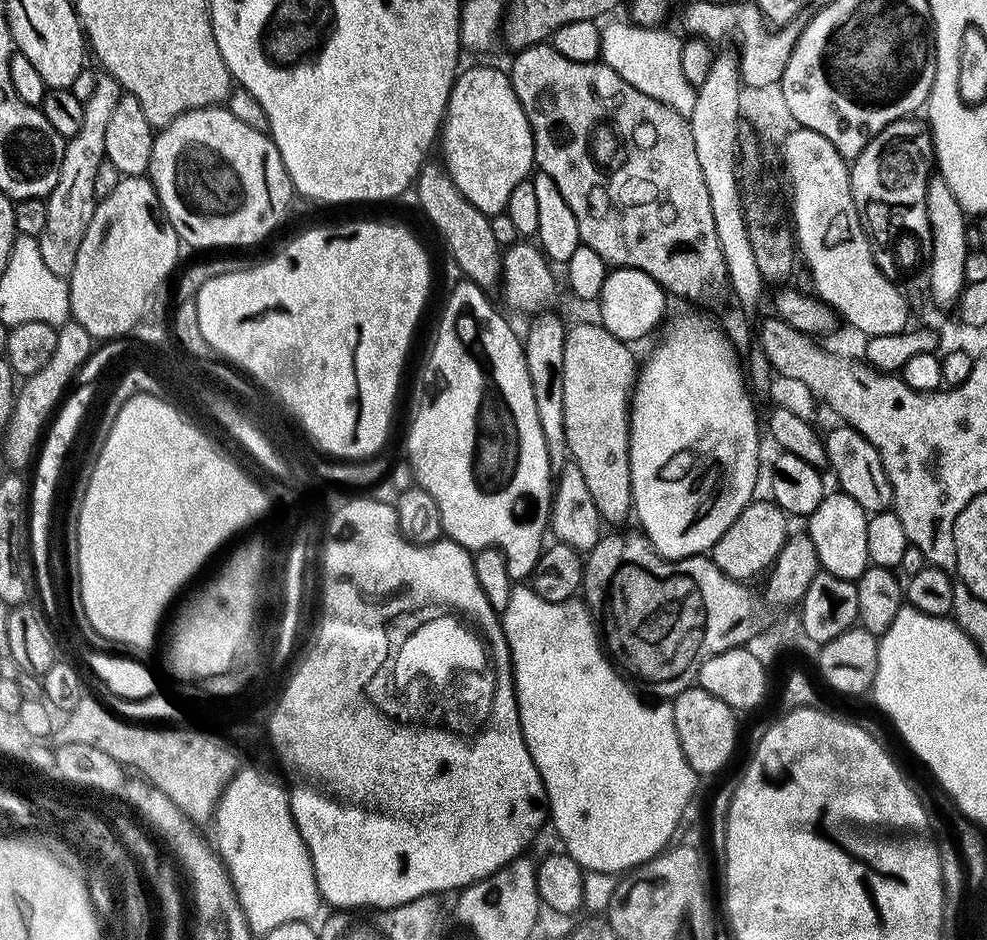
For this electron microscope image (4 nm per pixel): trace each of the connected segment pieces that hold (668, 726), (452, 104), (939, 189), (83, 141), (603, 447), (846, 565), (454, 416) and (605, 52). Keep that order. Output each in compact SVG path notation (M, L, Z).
M520 582L513 587L510 602L506 602L506 610L500 616L500 625L510 650L512 659L512 682L516 685L516 701L520 711L520 725L526 742L526 750L530 750L530 758L534 758L534 766L538 766L538 774L544 783L548 795L548 811L550 824L556 827L560 835L563 851L578 862L585 873L592 871L613 874L628 874L648 863L655 856L668 848L670 834L678 826L682 818L682 810L697 795L696 772L688 761L689 753L684 747L684 741L678 727L678 716L672 713L671 703L656 702L653 708L647 708L638 697L632 693L632 688L619 676L617 665L606 655L601 633L594 623L594 617L585 601L573 598L566 602L546 602L546 598L538 598L538 594L527 583Z
M468 68L457 75L450 90L448 109L444 112L442 131L438 136L439 148L444 155L443 169L467 202L473 203L489 218L507 209L514 186L529 179L536 155L532 127L522 110L522 102L518 102L518 94L514 94L512 77L505 69L503 72L500 68Z
M939 174L928 177L924 201L926 202L926 218L932 231L930 245L932 261L928 264L926 279L937 306L955 305L966 287L964 267L966 266L966 254L970 250L970 244L968 244L969 217L962 210L958 198L954 198L954 190L946 186L946 178Z
M97 90L84 100L82 110L82 126L78 126L78 134L67 137L62 154L62 170L58 170L58 186L46 198L48 209L44 212L44 229L38 232L42 262L50 269L50 274L69 277L74 270L74 262L78 258L78 246L82 246L82 238L86 238L86 226L90 226L90 218L94 218L94 210L98 197L94 194L94 177L98 174L98 166L104 161L106 150L106 125L118 106L121 93Z
M598 322L592 324L576 324L571 325L565 334L565 350L563 351L562 363L562 389L563 389L563 421L565 423L566 446L571 463L578 466L578 470L582 470L582 478L586 481L586 487L590 490L590 495L594 497L594 506L598 506L598 514L601 521L608 526L624 526L624 524L633 515L632 507L632 483L630 482L630 454L628 453L628 413L630 411L630 401L632 398L632 389L636 387L636 374L638 371L638 360L632 357L632 352L627 343L618 338L614 338L614 334L610 334L610 330L606 330Z
M839 490L829 491L824 501L814 510L812 516L807 517L806 531L814 542L814 550L818 550L820 567L825 572L834 574L838 578L857 581L870 566L868 551L866 550L866 526L869 513L864 511L854 498Z
M461 283L453 286L452 293L449 294L448 301L444 304L444 313L440 316L440 329L436 332L436 341L432 344L432 353L428 356L428 377L424 380L425 386L433 388L436 393L417 410L416 417L413 418L412 425L408 428L408 456L406 456L406 460L407 463L412 465L415 483L419 487L425 488L430 494L430 498L434 498L434 502L438 502L443 535L469 550L499 548L506 558L508 572L513 581L520 582L531 577L534 566L546 544L543 536L544 532L546 536L546 529L550 524L554 477L550 470L541 423L538 422L538 411L535 406L530 374L527 373L521 337L519 335L516 337L516 332L508 325L507 318L488 301L489 293L485 289L474 283Z
M614 20L600 31L601 61L621 74L636 89L670 106L678 114L689 118L696 101L696 88L686 79L682 69L683 39L658 26L634 25L631 21Z

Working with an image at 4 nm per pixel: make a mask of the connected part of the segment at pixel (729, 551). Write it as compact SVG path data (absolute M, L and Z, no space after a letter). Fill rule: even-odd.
M753 499L752 503L730 522L730 530L718 538L718 542L710 550L710 559L722 574L726 574L732 580L741 582L751 581L751 576L769 569L776 563L778 554L784 549L784 544L790 535L789 517L771 499Z

